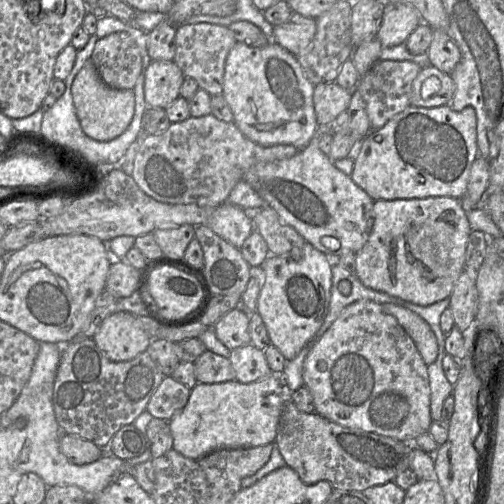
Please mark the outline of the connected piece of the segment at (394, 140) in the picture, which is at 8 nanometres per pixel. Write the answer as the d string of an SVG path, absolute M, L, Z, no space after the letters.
M450 105L433 108L409 106L395 115L382 128L371 130L354 151L354 166L350 178L374 201L453 197L461 199L468 185L470 169L479 156L477 116L473 107L454 111Z

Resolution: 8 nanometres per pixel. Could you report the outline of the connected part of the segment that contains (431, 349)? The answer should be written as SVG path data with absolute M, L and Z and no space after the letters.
M395 304L381 305L383 312L393 316L414 342L424 363L432 364L438 356L436 337L428 323L416 313Z

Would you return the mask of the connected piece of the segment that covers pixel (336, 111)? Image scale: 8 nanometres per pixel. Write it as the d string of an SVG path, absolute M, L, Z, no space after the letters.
M335 81L315 85L313 104L318 125L333 125L339 114L346 111L351 95L351 91L343 89Z

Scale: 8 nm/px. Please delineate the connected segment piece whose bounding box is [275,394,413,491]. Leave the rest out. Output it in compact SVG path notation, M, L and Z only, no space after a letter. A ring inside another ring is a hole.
M289 394L282 407L275 443L286 465L299 475L303 483L314 484L320 480L327 480L333 490L351 491L364 491L367 488L394 481L399 473L409 469L409 453L413 448L410 442L398 441L361 429L343 427L316 412L301 412L290 400Z

